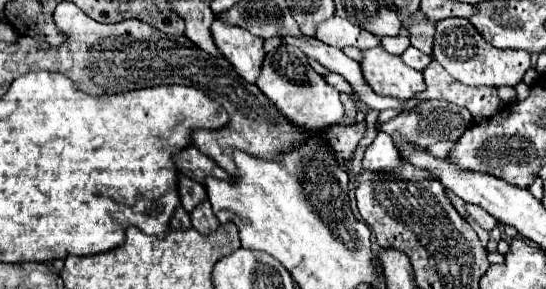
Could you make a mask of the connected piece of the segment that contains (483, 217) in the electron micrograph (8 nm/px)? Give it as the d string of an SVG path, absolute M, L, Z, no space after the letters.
M466 203L466 211L468 211L468 215L470 215L482 229L490 231L492 227L496 227L496 219L494 219L488 211L484 211L482 207L472 205L472 203Z

